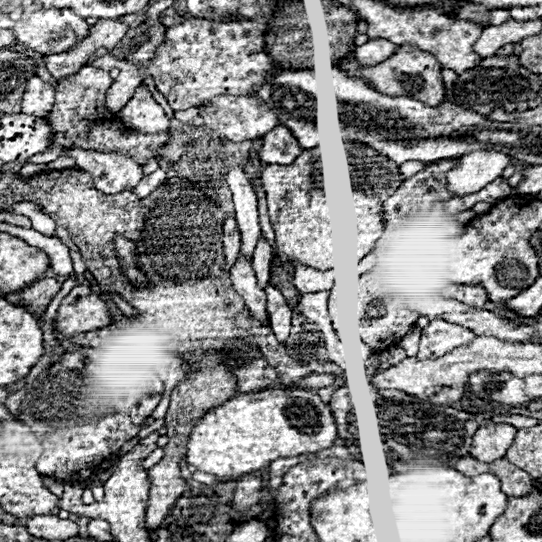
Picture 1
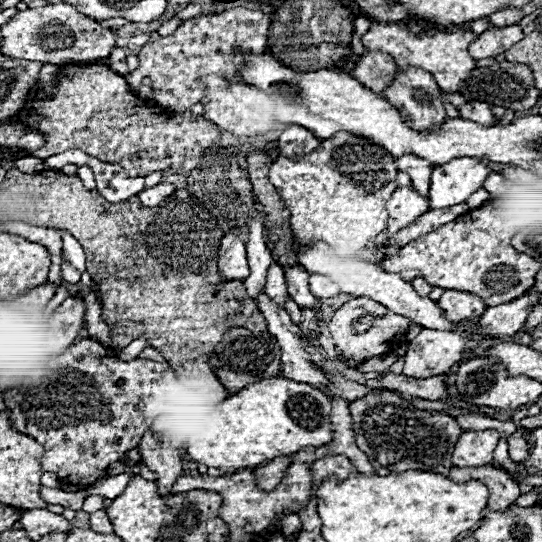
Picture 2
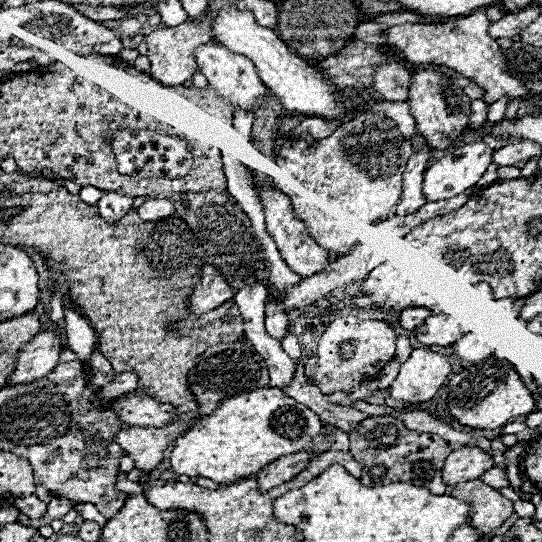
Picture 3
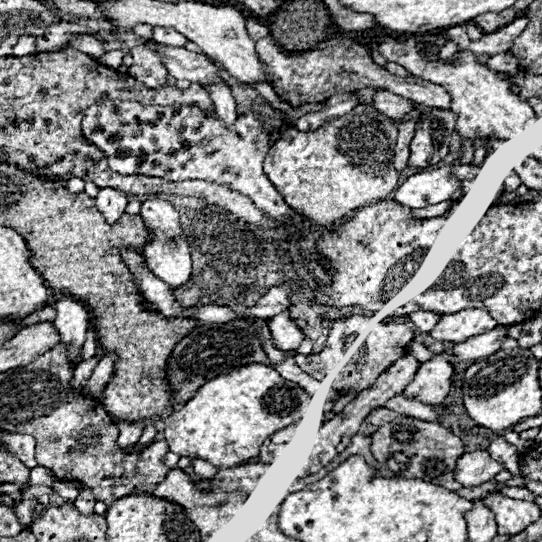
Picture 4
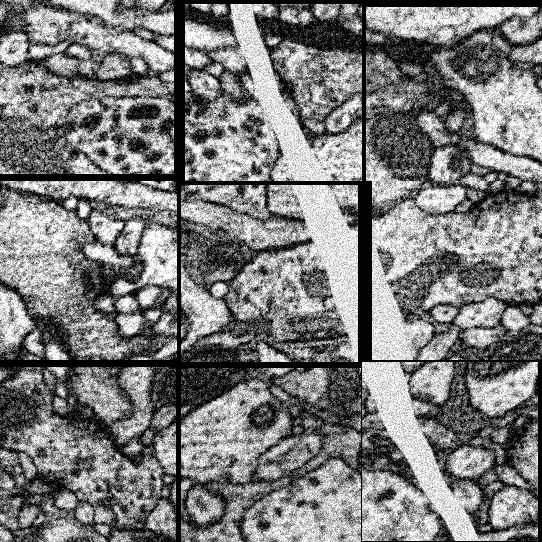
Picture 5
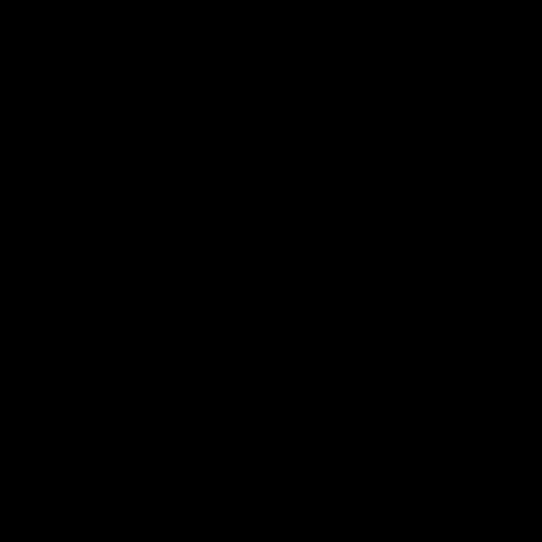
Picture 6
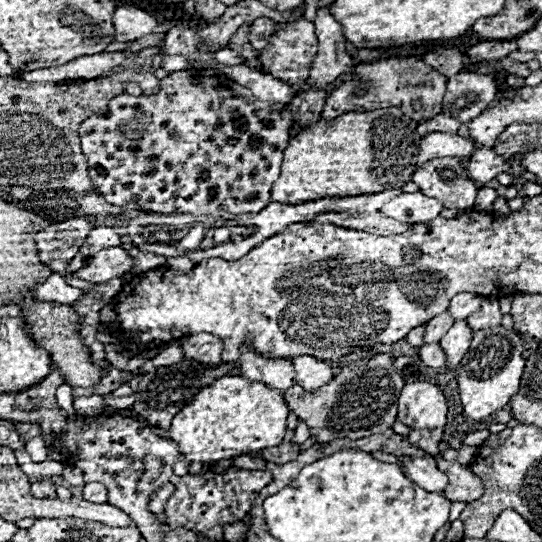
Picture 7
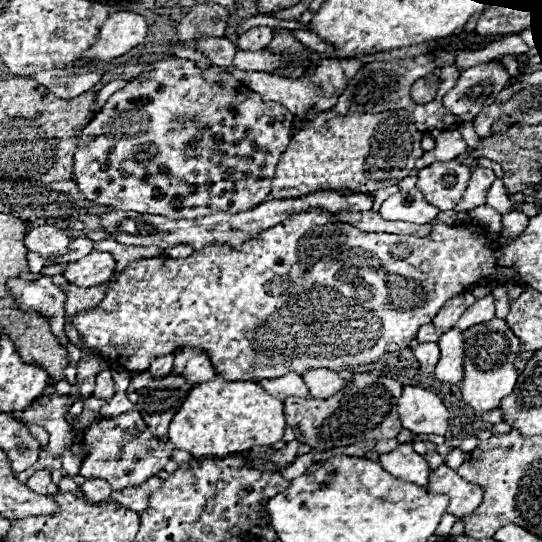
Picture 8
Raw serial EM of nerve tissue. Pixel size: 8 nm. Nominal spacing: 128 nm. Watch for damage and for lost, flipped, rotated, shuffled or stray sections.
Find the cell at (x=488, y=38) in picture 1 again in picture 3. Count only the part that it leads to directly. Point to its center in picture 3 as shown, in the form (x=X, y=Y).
(x=511, y=25)

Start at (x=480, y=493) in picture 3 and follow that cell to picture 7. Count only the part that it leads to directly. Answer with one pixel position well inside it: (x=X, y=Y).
(x=512, y=530)

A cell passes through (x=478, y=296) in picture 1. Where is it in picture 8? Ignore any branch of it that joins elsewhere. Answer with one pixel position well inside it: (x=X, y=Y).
(x=450, y=370)

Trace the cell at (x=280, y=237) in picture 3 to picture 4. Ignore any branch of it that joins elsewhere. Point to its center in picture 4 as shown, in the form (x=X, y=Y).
(x=180, y=143)

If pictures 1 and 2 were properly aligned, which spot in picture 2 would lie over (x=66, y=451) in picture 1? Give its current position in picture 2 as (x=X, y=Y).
(x=73, y=450)

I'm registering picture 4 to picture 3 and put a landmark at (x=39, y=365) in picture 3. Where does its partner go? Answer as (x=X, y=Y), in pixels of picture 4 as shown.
(x=46, y=342)

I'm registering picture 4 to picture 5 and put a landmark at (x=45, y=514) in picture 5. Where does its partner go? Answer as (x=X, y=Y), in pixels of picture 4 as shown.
(x=41, y=499)

